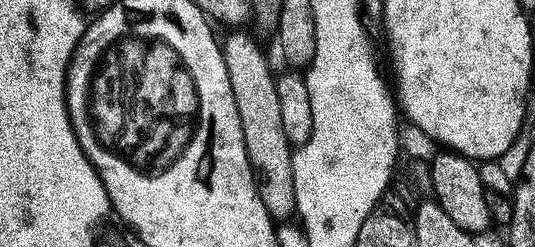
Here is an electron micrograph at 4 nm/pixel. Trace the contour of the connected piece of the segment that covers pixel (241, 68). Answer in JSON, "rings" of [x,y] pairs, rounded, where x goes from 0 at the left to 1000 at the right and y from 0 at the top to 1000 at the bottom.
{"rings":[[[436,126],[434,150],[417,166],[419,247],[430,300],[430,364],[437,364],[437,413],[445,429],[445,478],[452,494],[452,543],[460,559],[460,623],[479,709],[479,765],[501,858],[518,895],[553,858],[550,785],[550,591],[535,559],[527,494],[527,429],[520,417],[518,312],[493,231],[493,211],[462,146],[460,126]]]}

